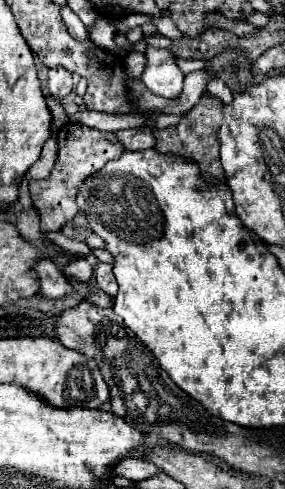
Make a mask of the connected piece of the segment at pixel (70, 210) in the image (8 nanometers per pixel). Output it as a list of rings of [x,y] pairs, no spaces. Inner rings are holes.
[[[66,124],[60,128],[58,132],[58,158],[54,164],[52,174],[46,180],[34,180],[30,182],[30,196],[32,196],[32,204],[36,208],[36,212],[40,214],[40,228],[42,232],[58,232],[66,222],[70,222],[78,212],[78,204],[76,204],[76,192],[80,188],[80,184],[84,184],[84,180],[88,180],[88,176],[92,176],[94,172],[98,172],[100,168],[104,168],[106,162],[120,158],[122,154],[122,146],[118,142],[108,142],[104,138],[102,132],[88,128],[88,126],[72,126]]]

